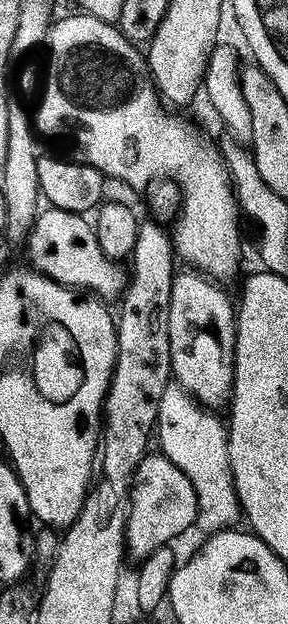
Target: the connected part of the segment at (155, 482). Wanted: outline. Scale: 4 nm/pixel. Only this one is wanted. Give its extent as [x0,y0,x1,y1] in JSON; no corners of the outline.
[126,454,198,558]

